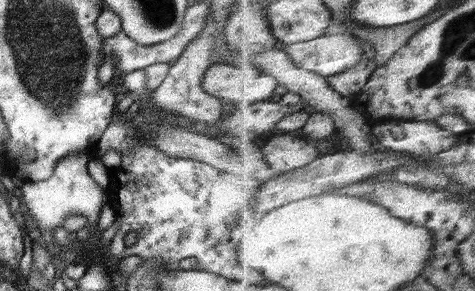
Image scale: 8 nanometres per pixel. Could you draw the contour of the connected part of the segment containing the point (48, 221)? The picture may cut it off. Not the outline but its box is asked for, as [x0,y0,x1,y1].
[17,153,107,232]

